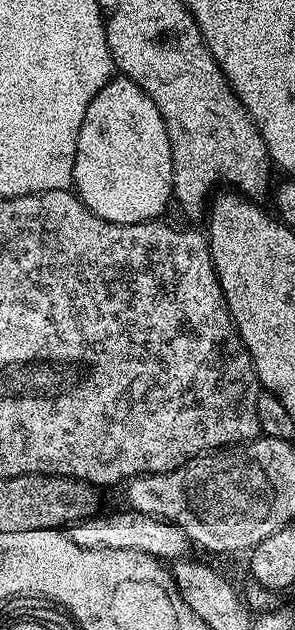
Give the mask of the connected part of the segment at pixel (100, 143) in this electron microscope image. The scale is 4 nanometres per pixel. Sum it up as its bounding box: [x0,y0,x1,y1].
[73,79,173,223]

